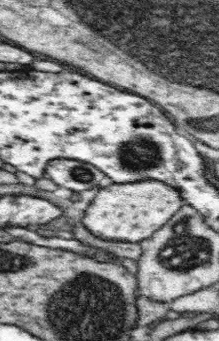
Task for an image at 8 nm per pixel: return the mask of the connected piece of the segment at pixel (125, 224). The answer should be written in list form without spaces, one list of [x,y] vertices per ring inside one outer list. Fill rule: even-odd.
[[[138,181],[138,185],[110,185],[100,189],[86,209],[82,223],[90,233],[105,241],[140,243],[152,237],[184,204],[176,188],[162,181]]]

